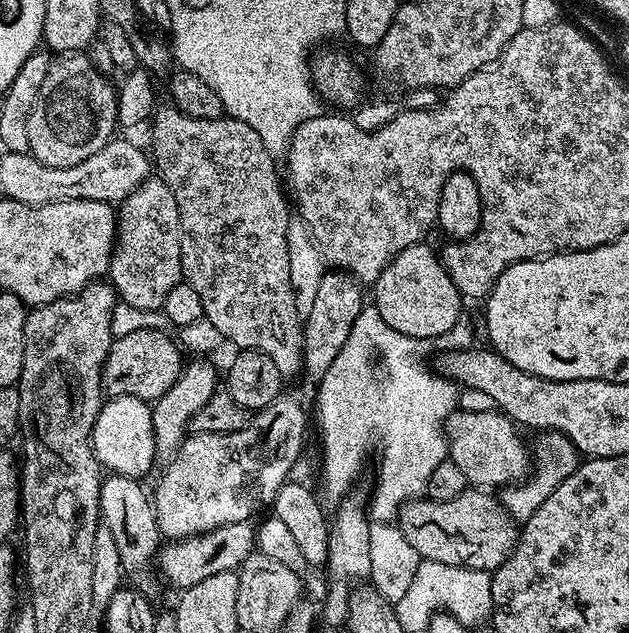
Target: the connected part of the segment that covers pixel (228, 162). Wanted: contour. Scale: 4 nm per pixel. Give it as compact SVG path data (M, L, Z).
M172 111L172 114L169 117L164 117L155 122L152 127L152 147L150 150L151 156L156 157L160 160L160 169L158 169L159 176L164 178L164 182L170 187L170 191L174 191L174 199L178 203L178 211L180 212L180 271L183 277L183 280L190 286L194 287L194 291L198 291L198 295L202 299L202 307L204 308L204 317L208 318L210 323L214 325L221 332L224 338L229 342L233 341L236 344L236 347L240 349L257 349L262 351L266 355L270 355L270 359L274 359L275 365L278 367L278 371L286 379L292 379L299 375L300 371L305 368L304 361L304 331L302 328L302 315L296 310L296 294L292 291L292 284L290 283L290 255L288 254L288 230L290 228L290 222L288 222L288 207L290 211L290 205L284 202L284 195L286 196L285 190L282 188L282 181L279 177L276 178L276 165L272 162L273 154L264 146L262 139L258 135L258 131L254 131L254 127L250 127L245 121L238 121L235 117L222 116L218 118L194 118L185 115L180 111Z

